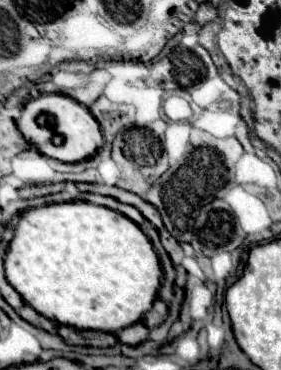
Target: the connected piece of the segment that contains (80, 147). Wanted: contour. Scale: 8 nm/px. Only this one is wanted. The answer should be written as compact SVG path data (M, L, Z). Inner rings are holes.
M45 93L37 99L29 99L23 105L17 127L21 135L27 139L27 143L31 143L39 153L63 163L85 161L93 157L95 151L103 145L99 123L91 115L91 111L75 99L59 93Z

